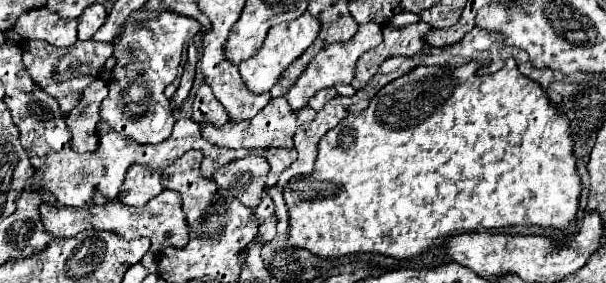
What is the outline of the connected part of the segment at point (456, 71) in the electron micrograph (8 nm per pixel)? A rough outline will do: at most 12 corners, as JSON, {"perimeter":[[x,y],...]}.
{"perimeter":[[514,58],[418,66],[284,186],[288,244],[410,260],[572,232],[566,116]]}

